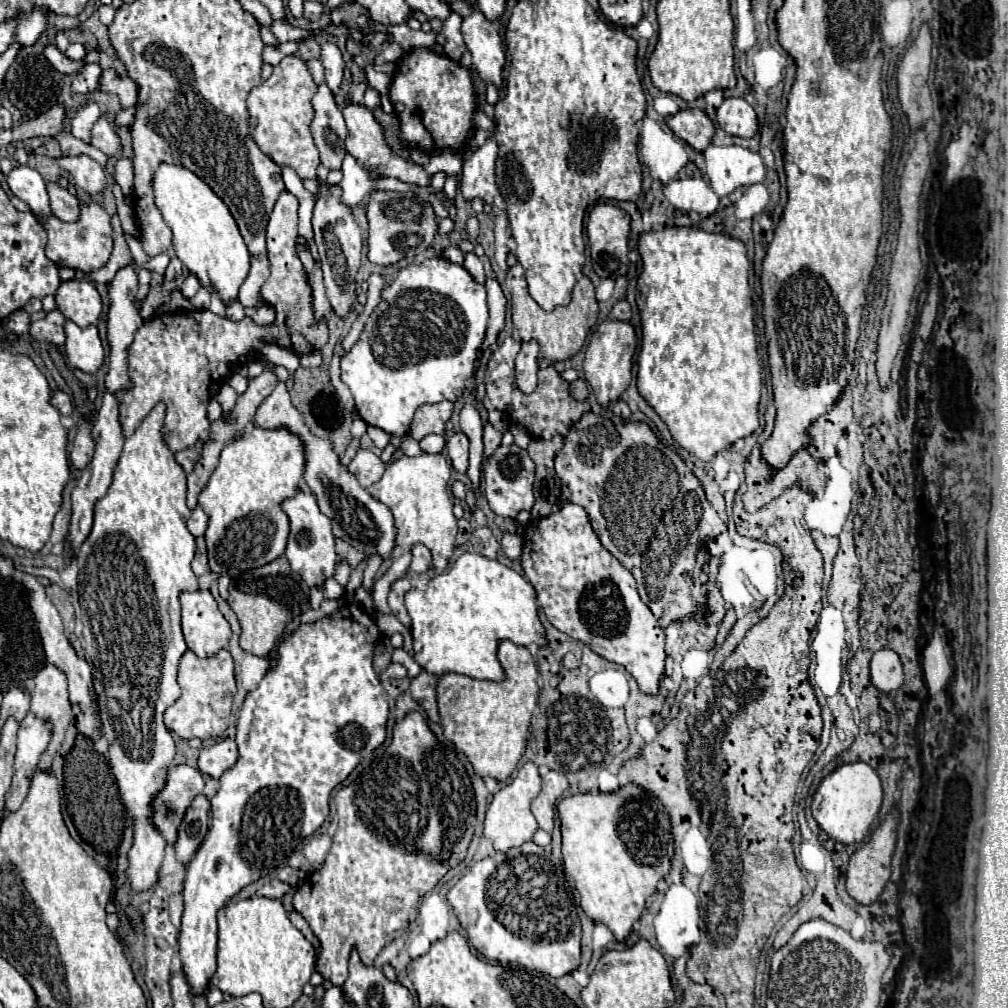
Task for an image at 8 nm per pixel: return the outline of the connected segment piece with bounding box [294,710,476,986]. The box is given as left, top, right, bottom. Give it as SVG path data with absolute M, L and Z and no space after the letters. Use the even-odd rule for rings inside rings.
M412 710L400 722L396 722L396 726L392 730L392 744L388 746L386 754L382 754L380 760L372 760L354 782L340 788L336 792L336 796L334 796L334 802L336 802L336 808L338 808L338 820L340 822L338 822L338 830L334 834L334 838L332 838L332 848L330 848L330 852L326 856L324 866L310 876L310 884L302 884L298 888L298 892L294 894L294 910L298 910L304 916L304 920L308 922L312 932L316 934L316 938L322 942L322 952L320 952L320 958L316 960L316 970L324 978L328 978L332 984L338 986L338 984L344 984L344 980L348 976L348 958L350 958L352 950L358 950L362 964L370 966L374 962L376 954L384 948L388 936L396 938L418 916L420 898L426 892L430 892L450 868L456 868L466 858L466 850L468 850L468 844L472 840L474 826L476 826L476 800L474 800L472 782L470 782L470 778L466 774L464 764L458 760L456 752L452 748L446 748L444 744L440 744L438 738L434 736L434 732L428 728L422 714Z

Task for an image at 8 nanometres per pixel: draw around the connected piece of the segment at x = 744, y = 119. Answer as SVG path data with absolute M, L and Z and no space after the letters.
M724 98L716 110L716 120L726 134L752 138L758 132L758 120L754 108L744 98Z

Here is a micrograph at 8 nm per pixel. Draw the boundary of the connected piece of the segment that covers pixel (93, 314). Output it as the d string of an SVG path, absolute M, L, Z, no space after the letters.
M90 280L62 282L54 294L58 310L80 328L96 324L102 312L102 300Z

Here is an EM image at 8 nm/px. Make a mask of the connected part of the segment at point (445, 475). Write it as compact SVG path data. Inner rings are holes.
M422 452L414 458L400 456L398 460L386 466L384 476L368 488L368 492L386 504L394 514L396 526L396 545L409 551L417 542L430 548L432 556L440 556L440 570L444 570L454 552L456 538L456 518L452 514L452 496L450 492L450 470L452 464L444 454Z

